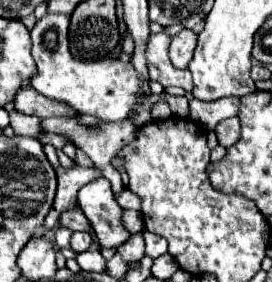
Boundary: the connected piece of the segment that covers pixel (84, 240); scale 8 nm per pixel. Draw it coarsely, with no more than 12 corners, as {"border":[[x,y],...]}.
{"border":[[74,232],[70,244],[74,252],[86,252],[92,246],[88,232]]}

